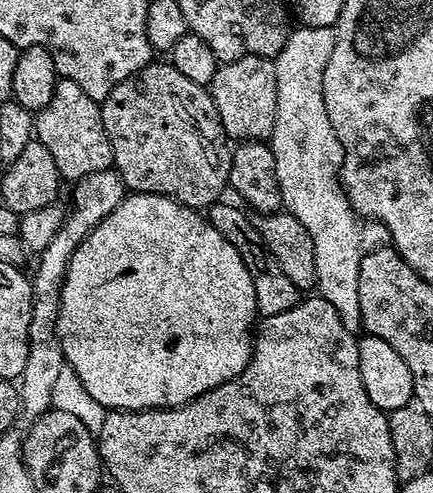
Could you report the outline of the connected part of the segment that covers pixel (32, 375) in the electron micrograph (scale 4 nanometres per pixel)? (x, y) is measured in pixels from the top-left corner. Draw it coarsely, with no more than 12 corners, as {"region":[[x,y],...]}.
{"region":[[115,167],[75,181],[54,242],[38,254],[20,411],[52,408],[66,367],[58,338],[74,250],[123,202]]}

